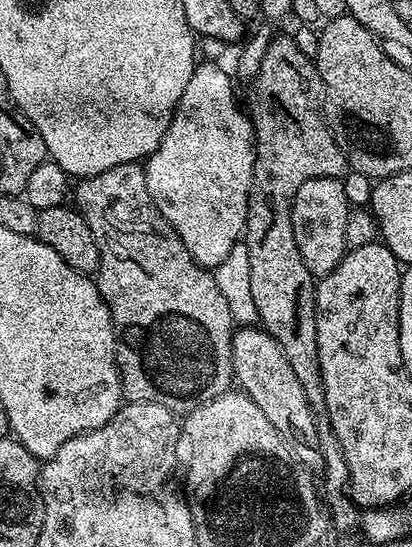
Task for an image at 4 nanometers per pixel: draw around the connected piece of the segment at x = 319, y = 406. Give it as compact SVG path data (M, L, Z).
M273 34L268 41L268 48L262 57L262 65L258 69L256 78L254 80L256 86L256 96L252 99L252 111L250 107L250 118L252 121L252 134L256 145L256 156L254 157L254 169L252 170L252 180L250 181L250 193L248 194L248 216L244 222L244 233L242 242L246 253L250 257L250 289L254 296L254 305L258 308L258 323L263 330L268 332L270 337L274 337L274 341L278 341L278 345L282 349L282 353L286 353L286 361L290 361L290 369L294 369L295 376L298 377L299 383L302 384L302 389L306 393L306 401L312 410L314 417L314 425L318 429L318 441L320 442L320 452L322 453L322 461L324 466L322 468L322 476L324 475L324 483L322 479L322 499L326 504L327 514L330 516L330 523L333 528L336 527L340 531L356 531L360 522L361 512L358 510L356 503L350 494L350 484L348 482L348 466L346 465L346 457L340 452L338 445L338 437L334 437L334 429L328 420L326 413L326 393L322 385L322 371L320 369L320 362L318 361L318 329L316 328L316 283L314 277L310 273L310 269L306 269L306 261L302 261L302 253L298 253L298 245L294 241L294 225L292 224L292 202L294 201L294 193L298 193L298 189L302 189L302 185L306 185L306 181L314 181L314 177L330 177L331 179L343 180L344 176L348 174L350 168L348 159L342 153L342 149L336 144L336 138L332 135L332 130L328 127L328 121L324 117L322 110L322 92L324 86L320 80L320 74L316 68L313 56L308 55L291 39L288 35L275 35Z

